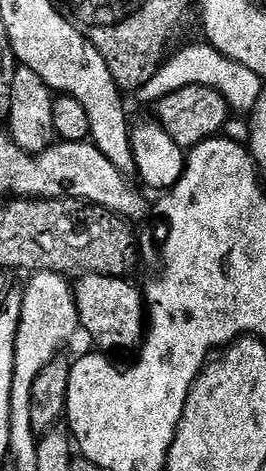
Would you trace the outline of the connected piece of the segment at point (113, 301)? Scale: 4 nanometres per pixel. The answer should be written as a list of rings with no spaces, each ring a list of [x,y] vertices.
[[[81,276],[75,281],[74,291],[80,328],[88,331],[88,336],[97,344],[99,351],[104,354],[112,352],[128,352],[139,349],[146,335],[146,296],[132,285],[131,279],[123,276]]]

